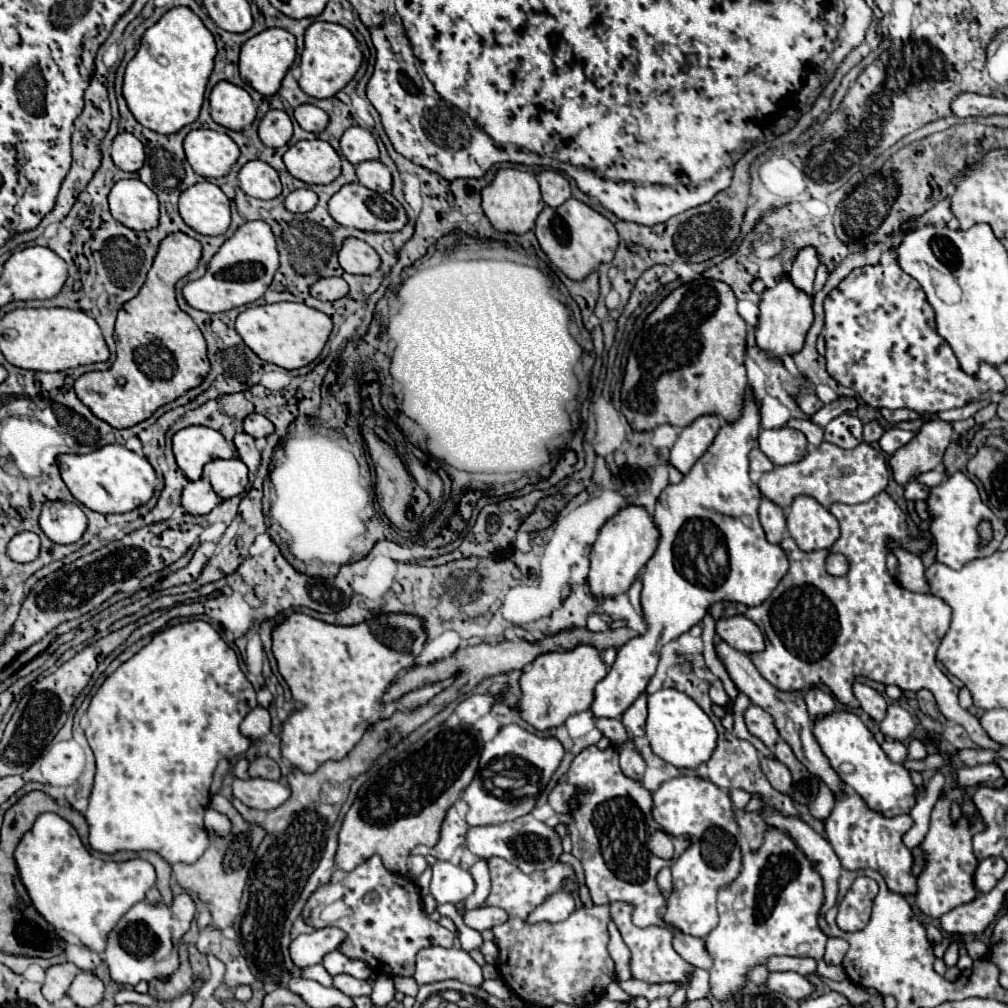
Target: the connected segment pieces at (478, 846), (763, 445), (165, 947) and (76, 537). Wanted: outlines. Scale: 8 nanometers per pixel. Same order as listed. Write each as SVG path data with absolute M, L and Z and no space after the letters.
M531 814L517 818L515 822L505 822L503 826L477 826L467 832L467 848L479 858L505 858L513 866L517 866L523 874L531 874L537 870L547 870L555 862L559 862L563 854L561 838L555 828L549 828L545 822L535 820Z
M779 428L779 430L761 430L759 432L759 448L761 452L771 458L775 466L785 466L799 462L807 454L807 438L803 432L793 428Z
M151 888L145 896L143 902L135 904L113 928L109 936L107 950L103 954L111 978L121 984L135 986L141 980L151 980L151 978L167 978L177 970L179 966L179 956L177 956L177 946L183 938L183 934L189 930L189 924L195 914L195 904L189 894L181 894L173 898L171 908L165 908L161 902L161 894L157 888Z
M47 502L41 510L39 524L49 540L57 544L73 544L81 540L87 528L87 516L77 504Z

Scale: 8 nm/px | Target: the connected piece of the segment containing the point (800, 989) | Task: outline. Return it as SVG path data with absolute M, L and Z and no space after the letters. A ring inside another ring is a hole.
M771 972L767 986L793 1000L805 1000L815 992L815 984L797 972Z

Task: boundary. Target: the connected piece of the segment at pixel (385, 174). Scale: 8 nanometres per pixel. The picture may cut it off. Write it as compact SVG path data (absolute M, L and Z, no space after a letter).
M379 160L357 164L357 176L359 176L359 182L373 192L379 192L379 194L391 192L391 186L393 186L391 172Z

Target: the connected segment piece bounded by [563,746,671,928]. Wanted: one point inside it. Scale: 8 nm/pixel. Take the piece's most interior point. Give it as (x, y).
(610, 831)

